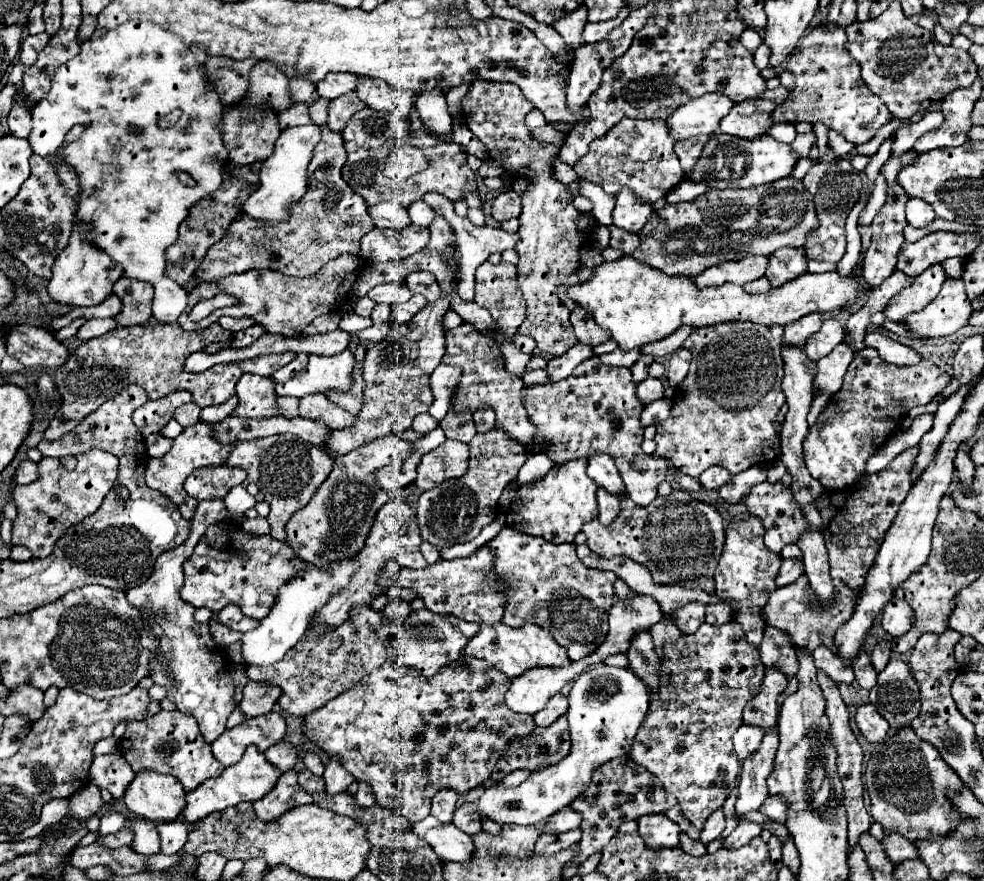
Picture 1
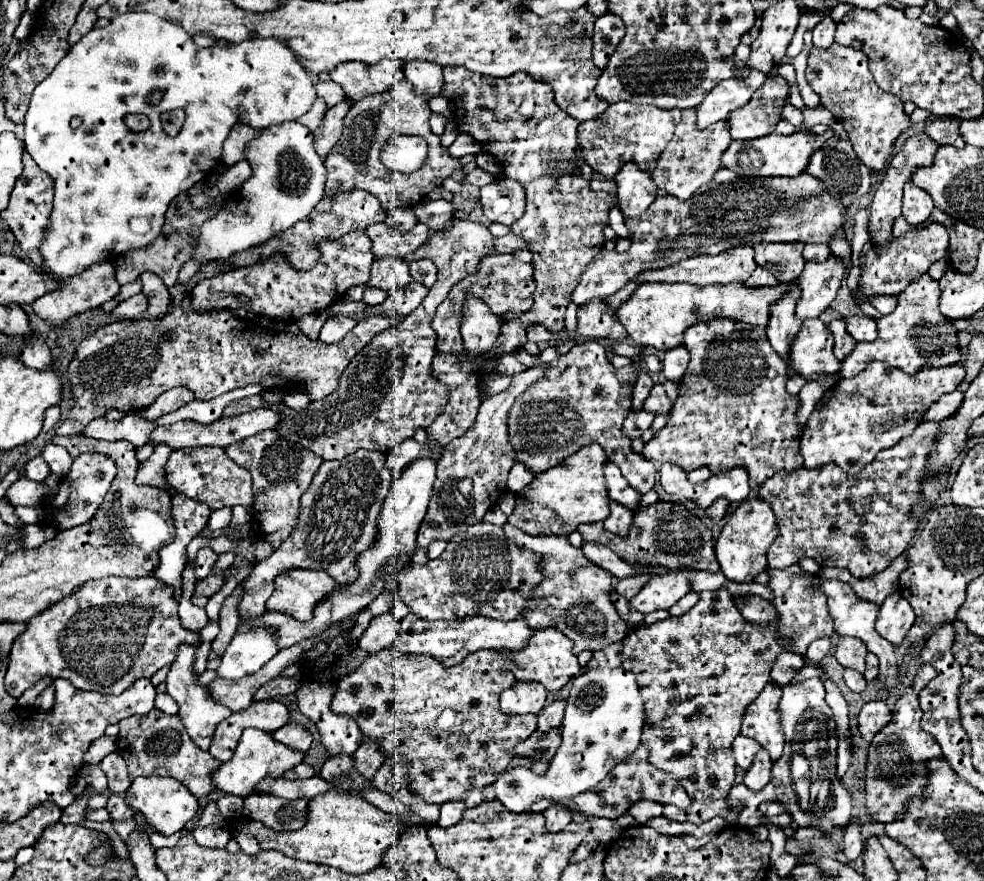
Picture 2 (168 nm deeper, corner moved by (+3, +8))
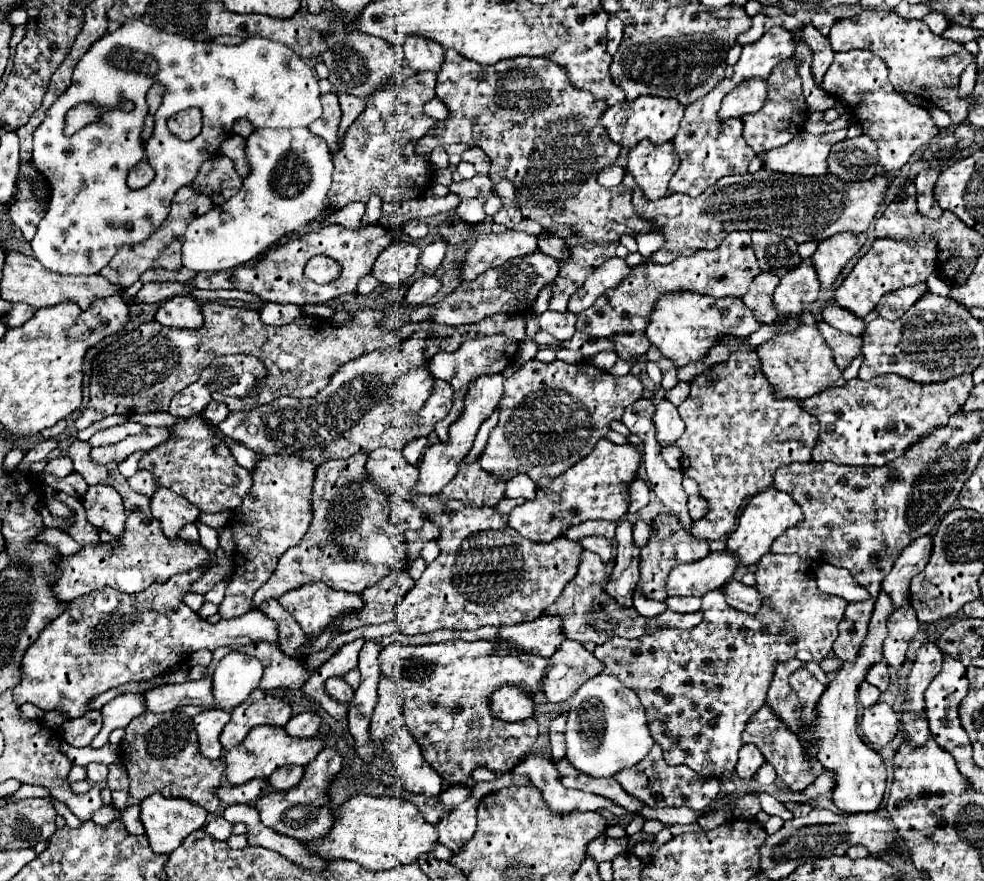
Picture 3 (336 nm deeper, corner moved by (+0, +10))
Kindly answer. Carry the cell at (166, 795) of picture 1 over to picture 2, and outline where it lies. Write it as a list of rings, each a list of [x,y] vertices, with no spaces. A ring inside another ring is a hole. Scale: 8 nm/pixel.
[[[136,777],[130,789],[126,791],[126,801],[134,811],[146,817],[152,831],[162,835],[172,835],[182,831],[186,823],[198,815],[198,799],[182,783],[170,777]]]

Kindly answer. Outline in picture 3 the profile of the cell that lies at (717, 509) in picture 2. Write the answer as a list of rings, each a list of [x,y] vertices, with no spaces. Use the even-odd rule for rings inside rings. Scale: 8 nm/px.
[[[723,335],[721,343],[731,349],[729,359],[713,365],[707,373],[697,375],[691,381],[689,397],[677,407],[685,421],[685,433],[675,443],[683,453],[681,471],[699,483],[699,495],[709,501],[709,513],[701,521],[695,521],[691,529],[699,539],[719,539],[721,535],[731,533],[741,503],[767,489],[773,481],[773,473],[781,465],[811,461],[811,449],[819,433],[819,421],[801,407],[801,399],[775,399],[775,389],[761,369],[757,349],[751,347],[747,339]]]

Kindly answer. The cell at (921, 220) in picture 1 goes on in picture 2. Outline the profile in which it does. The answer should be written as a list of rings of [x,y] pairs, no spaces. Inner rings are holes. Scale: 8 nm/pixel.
[[[912,181],[904,185],[904,205],[902,205],[902,215],[910,225],[920,225],[924,223],[934,209],[932,197],[926,191],[920,191]]]

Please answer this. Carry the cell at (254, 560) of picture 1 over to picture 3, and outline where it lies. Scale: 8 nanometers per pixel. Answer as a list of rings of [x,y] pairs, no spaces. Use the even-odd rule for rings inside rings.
[[[307,583],[287,591],[279,603],[295,617],[305,633],[319,633],[331,617],[343,613],[343,609],[359,609],[363,601],[359,595],[331,589],[325,583]]]

